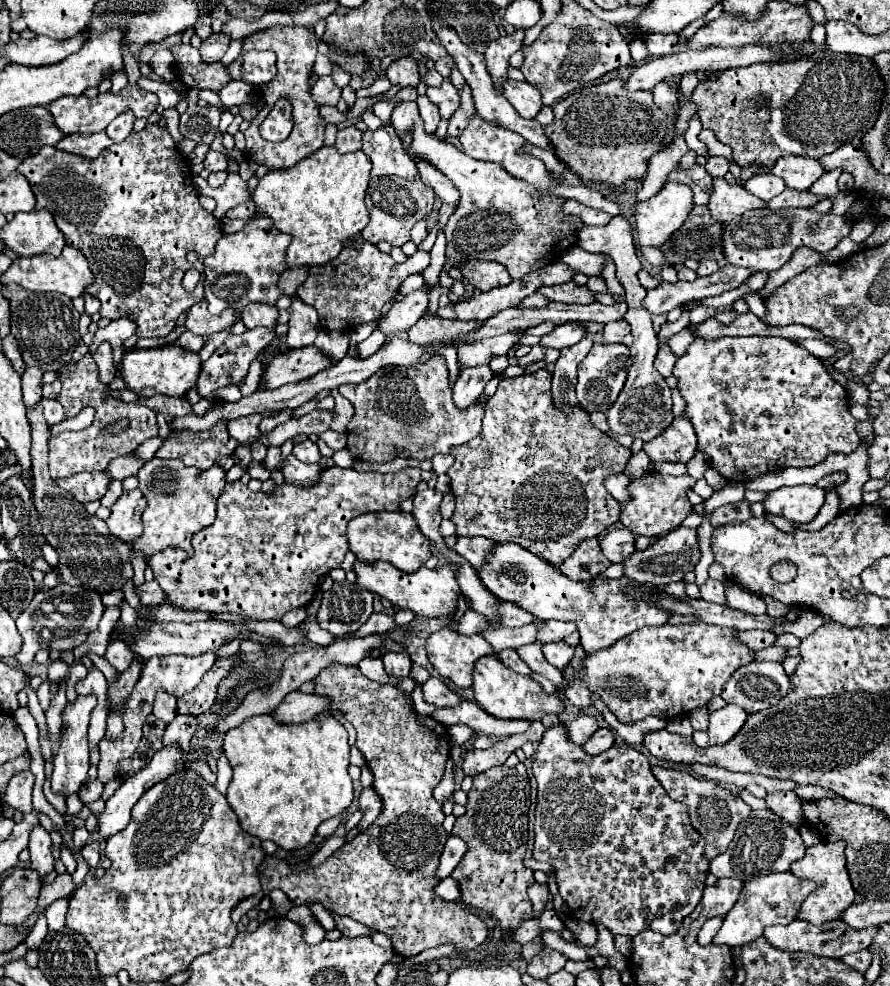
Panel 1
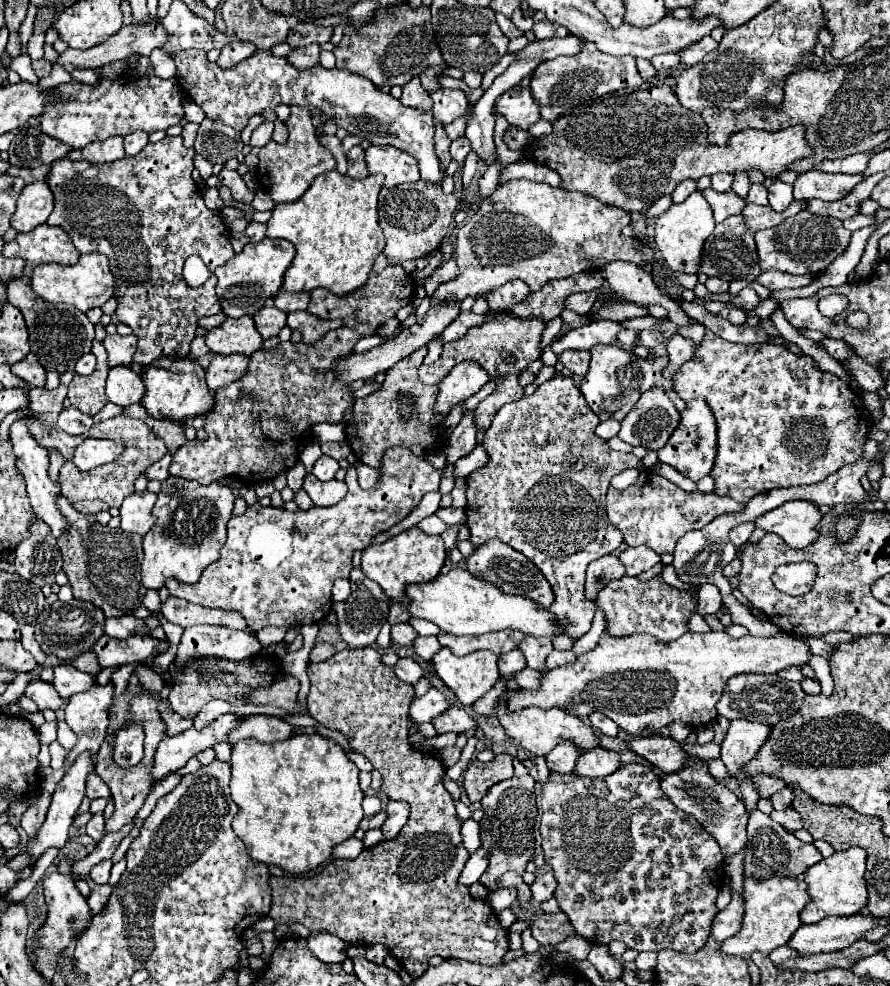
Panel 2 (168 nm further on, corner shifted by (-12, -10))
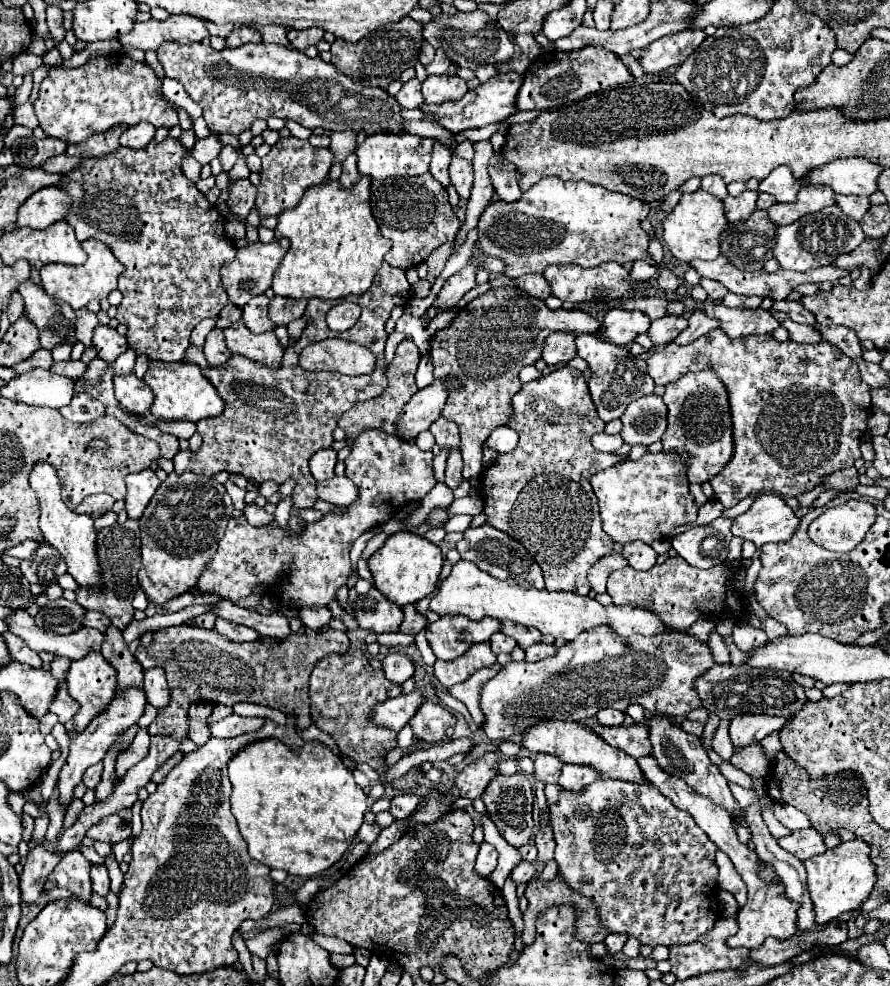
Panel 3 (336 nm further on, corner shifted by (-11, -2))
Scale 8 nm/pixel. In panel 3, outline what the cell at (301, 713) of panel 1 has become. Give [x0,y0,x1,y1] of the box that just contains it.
[209,713,263,739]

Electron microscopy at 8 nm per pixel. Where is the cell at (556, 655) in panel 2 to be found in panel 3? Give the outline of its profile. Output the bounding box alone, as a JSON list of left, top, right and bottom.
[527,643,555,661]

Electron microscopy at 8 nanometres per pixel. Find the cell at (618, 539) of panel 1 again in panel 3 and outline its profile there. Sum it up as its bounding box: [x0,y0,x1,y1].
[623,541,657,571]

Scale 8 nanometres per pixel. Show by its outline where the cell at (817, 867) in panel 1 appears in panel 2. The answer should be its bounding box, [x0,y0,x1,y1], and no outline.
[800,847,868,925]

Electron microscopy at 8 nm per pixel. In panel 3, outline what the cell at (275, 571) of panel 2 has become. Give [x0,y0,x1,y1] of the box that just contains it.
[195,429,437,605]

